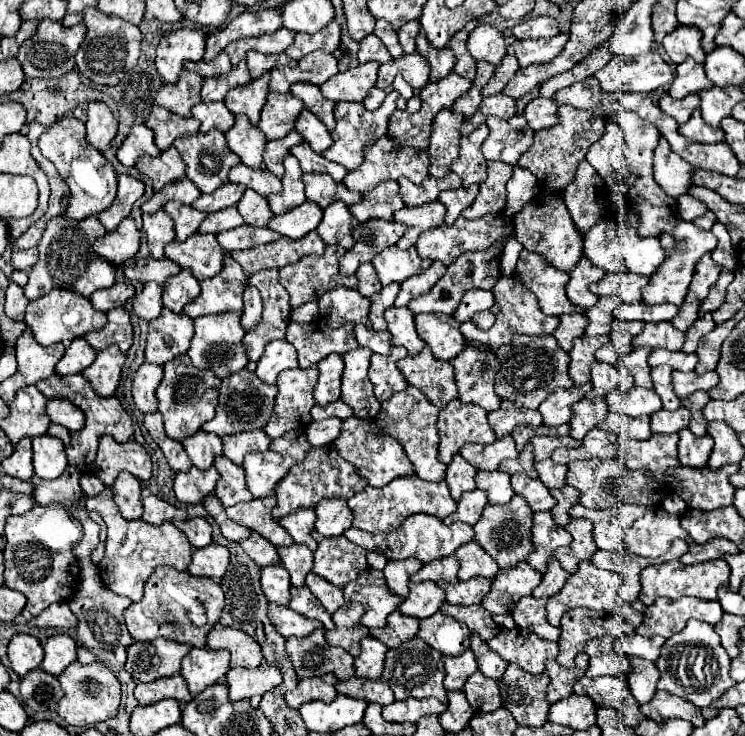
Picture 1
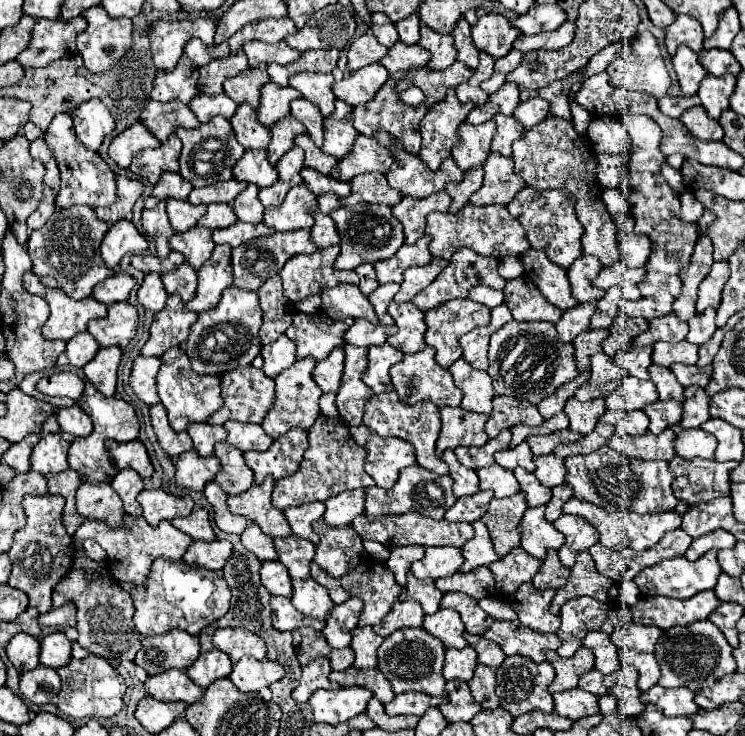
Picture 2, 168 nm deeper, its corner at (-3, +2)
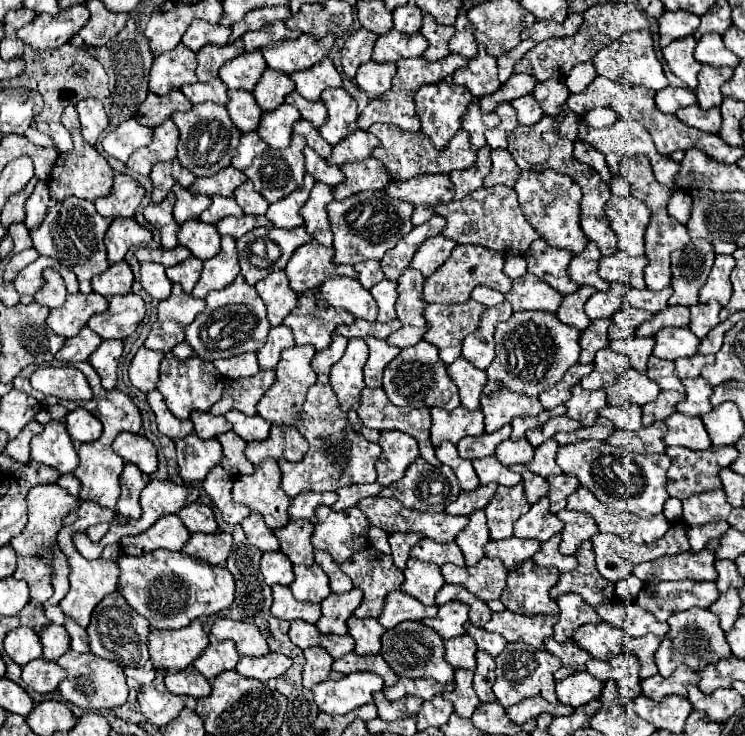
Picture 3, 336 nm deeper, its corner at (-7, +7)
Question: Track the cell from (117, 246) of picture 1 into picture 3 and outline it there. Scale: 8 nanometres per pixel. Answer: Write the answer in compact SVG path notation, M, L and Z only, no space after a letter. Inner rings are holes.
M116 218L106 232L106 248L108 248L108 264L124 260L126 252L132 246L146 246L152 240L152 232L142 228L134 218L122 220Z

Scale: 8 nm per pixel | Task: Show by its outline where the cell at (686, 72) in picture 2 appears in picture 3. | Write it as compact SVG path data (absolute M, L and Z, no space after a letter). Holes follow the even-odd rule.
M688 36L688 38L678 38L676 42L670 42L666 48L662 48L664 60L668 62L672 74L676 74L692 90L698 86L696 76L702 68L702 64L696 62L694 58L694 46L696 46L694 36Z

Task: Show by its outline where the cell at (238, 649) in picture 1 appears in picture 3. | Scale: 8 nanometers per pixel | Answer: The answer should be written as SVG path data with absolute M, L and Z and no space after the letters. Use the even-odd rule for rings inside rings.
M218 618L210 632L218 640L226 640L226 638L232 640L240 656L266 656L270 652L266 638L254 624Z

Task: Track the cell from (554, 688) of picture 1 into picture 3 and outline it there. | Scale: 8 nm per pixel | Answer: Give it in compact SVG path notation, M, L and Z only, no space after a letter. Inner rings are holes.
M546 638L544 644L546 644L546 650L548 650L548 652L552 652L554 656L558 656L558 658L562 660L562 668L554 674L556 680L564 680L564 678L568 678L568 676L574 674L574 672L584 670L586 662L592 658L586 650L578 648L572 640L560 644L560 642L556 642L554 638Z

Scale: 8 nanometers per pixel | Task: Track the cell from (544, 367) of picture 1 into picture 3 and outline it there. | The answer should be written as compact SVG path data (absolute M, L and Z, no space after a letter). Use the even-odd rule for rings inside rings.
M514 312L510 320L496 324L496 356L486 374L492 380L504 382L514 392L538 396L542 390L556 386L564 372L578 362L578 338L580 332L562 324L552 312Z

